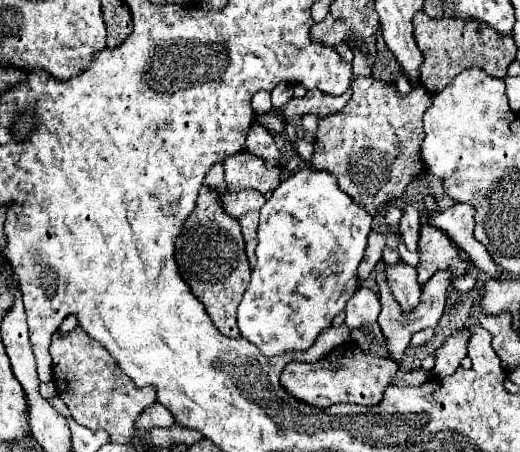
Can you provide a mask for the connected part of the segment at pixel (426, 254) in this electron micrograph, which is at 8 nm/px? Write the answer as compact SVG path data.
M428 196L424 200L424 206L428 208L428 212L422 216L422 228L420 228L420 262L416 266L418 270L418 284L426 284L428 278L432 274L436 274L438 270L450 268L452 270L452 278L462 276L468 272L468 264L466 260L460 256L460 250L452 244L452 240L444 234L444 230L434 228L426 222L426 216L432 214L436 210L436 202L432 196Z

